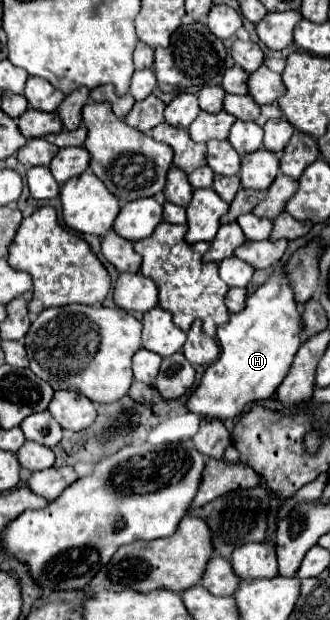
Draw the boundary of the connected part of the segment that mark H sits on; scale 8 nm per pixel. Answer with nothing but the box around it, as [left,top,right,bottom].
[186,273,302,419]

